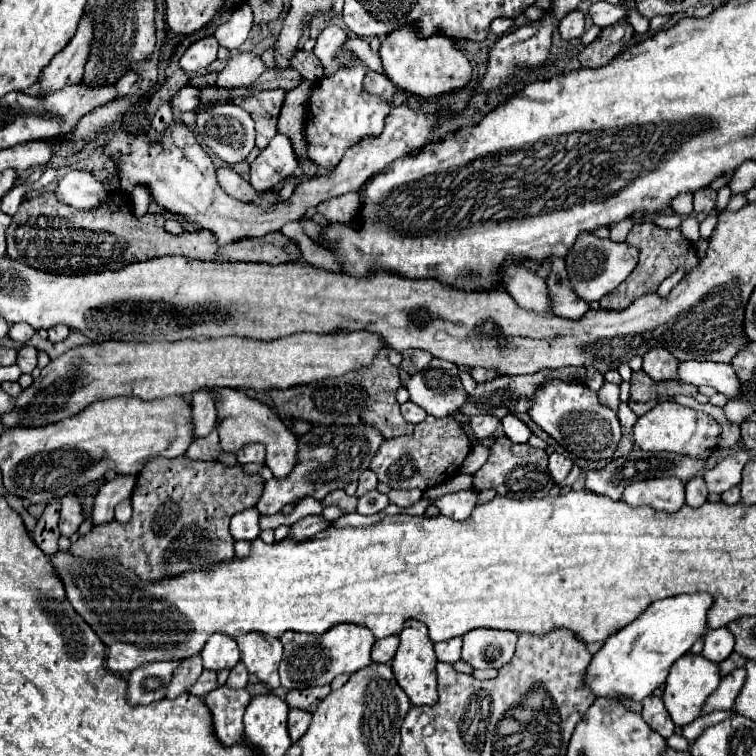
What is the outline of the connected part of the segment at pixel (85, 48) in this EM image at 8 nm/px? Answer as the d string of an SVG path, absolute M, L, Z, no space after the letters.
M81 18L79 28L73 40L51 60L51 64L43 70L39 78L39 86L43 92L61 90L63 86L75 84L83 78L85 58L89 56L93 44L93 18Z

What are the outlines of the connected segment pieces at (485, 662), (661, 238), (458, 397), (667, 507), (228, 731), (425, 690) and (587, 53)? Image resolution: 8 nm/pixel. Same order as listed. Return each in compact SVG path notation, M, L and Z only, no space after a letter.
M477 628L463 636L463 660L473 668L501 668L505 666L517 644L517 634L509 630Z
M643 222L643 224L635 224L631 234L627 236L627 242L637 246L641 250L641 256L639 256L639 264L637 268L631 272L631 276L621 282L613 292L605 294L599 304L601 308L605 310L623 310L627 308L633 300L637 300L639 296L643 294L649 294L649 292L655 292L659 288L659 284L671 276L677 268L695 268L697 266L697 254L695 254L695 246L681 234L679 228L673 228L673 230L667 230L667 228L659 228L651 222Z
M433 358L419 374L411 374L405 386L411 400L437 418L451 416L467 400L467 392L459 380L459 368L441 358Z
M651 478L629 484L623 500L631 506L651 506L655 510L677 512L685 504L685 486L677 478Z
M219 686L201 698L213 716L213 732L223 746L233 746L243 740L243 714L251 702L245 688Z
M407 620L399 638L401 644L391 662L395 680L405 690L413 706L435 706L437 704L437 674L435 674L437 658L433 652L433 642L427 636L427 626L423 626L419 620Z
M625 20L617 22L615 26L603 28L597 40L579 52L579 64L583 68L607 66L627 46L633 34L635 34L633 28Z

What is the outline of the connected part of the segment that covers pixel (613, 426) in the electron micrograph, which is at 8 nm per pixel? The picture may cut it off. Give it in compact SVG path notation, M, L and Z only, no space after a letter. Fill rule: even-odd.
M557 378L545 380L545 384L541 384L531 396L529 416L567 452L585 460L611 458L621 440L617 414L603 406L597 398L597 392L593 392L585 382L561 382Z

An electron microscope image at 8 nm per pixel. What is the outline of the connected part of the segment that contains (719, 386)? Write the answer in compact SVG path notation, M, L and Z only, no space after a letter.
M681 362L679 364L679 376L683 382L695 384L695 386L713 386L717 392L725 394L727 398L743 398L743 388L739 384L739 378L729 364L717 364L717 362Z

